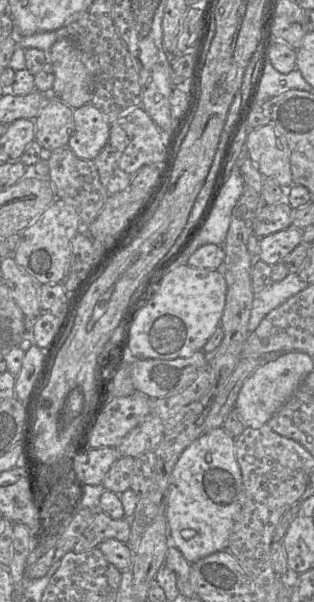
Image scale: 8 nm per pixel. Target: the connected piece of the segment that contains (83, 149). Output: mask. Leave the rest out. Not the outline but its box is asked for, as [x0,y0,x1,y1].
[68,103,111,160]

